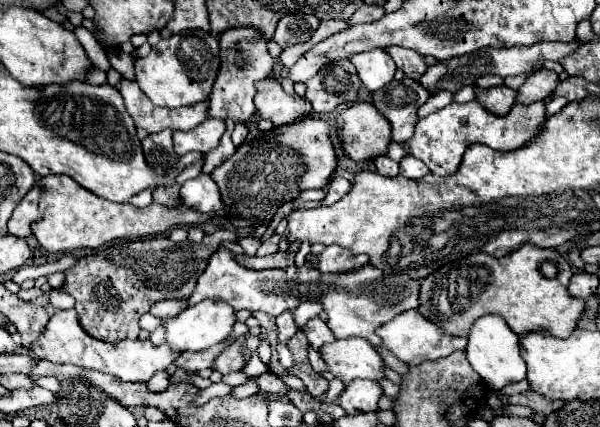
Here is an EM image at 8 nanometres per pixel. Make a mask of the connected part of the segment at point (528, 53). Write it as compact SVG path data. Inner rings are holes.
M545 41L545 43L535 43L531 47L511 47L511 49L485 49L485 51L475 51L475 53L469 53L469 55L461 55L461 57L453 57L447 61L447 75L445 79L439 83L437 89L449 89L449 91L459 91L463 85L467 83L475 83L481 75L501 75L501 77L507 77L507 75L519 75L519 73L525 73L525 71L537 71L541 69L541 63L545 59L551 59L551 61L557 61L561 57L565 57L569 51L573 51L575 47L579 45L579 41L573 41L573 43L551 43L551 41Z

